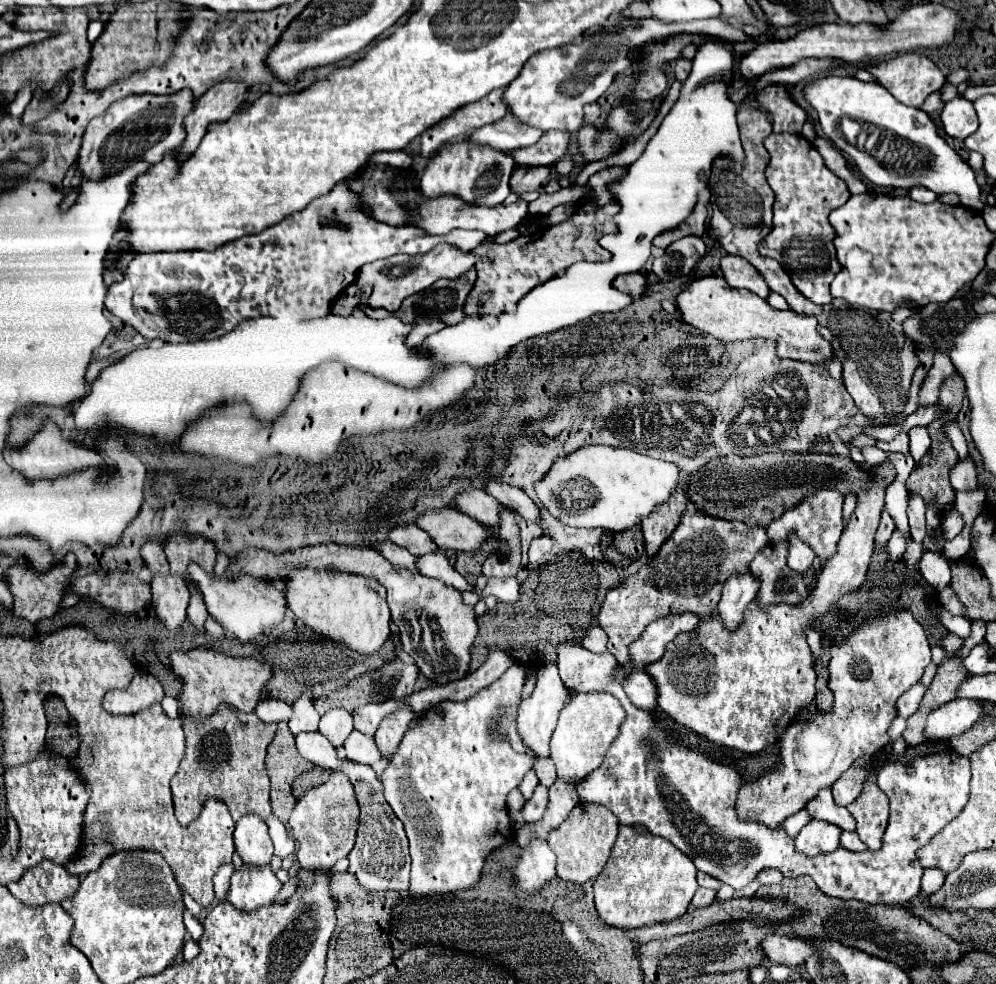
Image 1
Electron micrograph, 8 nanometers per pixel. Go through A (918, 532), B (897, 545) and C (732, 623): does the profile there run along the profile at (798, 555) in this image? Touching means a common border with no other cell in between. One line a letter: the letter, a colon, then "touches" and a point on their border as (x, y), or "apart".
A: apart
B: apart
C: apart

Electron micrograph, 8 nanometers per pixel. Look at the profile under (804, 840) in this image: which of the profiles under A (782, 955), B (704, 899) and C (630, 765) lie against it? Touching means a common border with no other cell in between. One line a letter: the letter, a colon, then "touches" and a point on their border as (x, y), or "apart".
A: apart
B: apart
C: touches (811, 856)

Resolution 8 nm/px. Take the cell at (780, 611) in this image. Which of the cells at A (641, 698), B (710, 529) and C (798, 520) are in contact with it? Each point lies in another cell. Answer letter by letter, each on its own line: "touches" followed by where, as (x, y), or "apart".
A: touches (656, 687)
B: touches (709, 616)
C: touches (836, 547)

